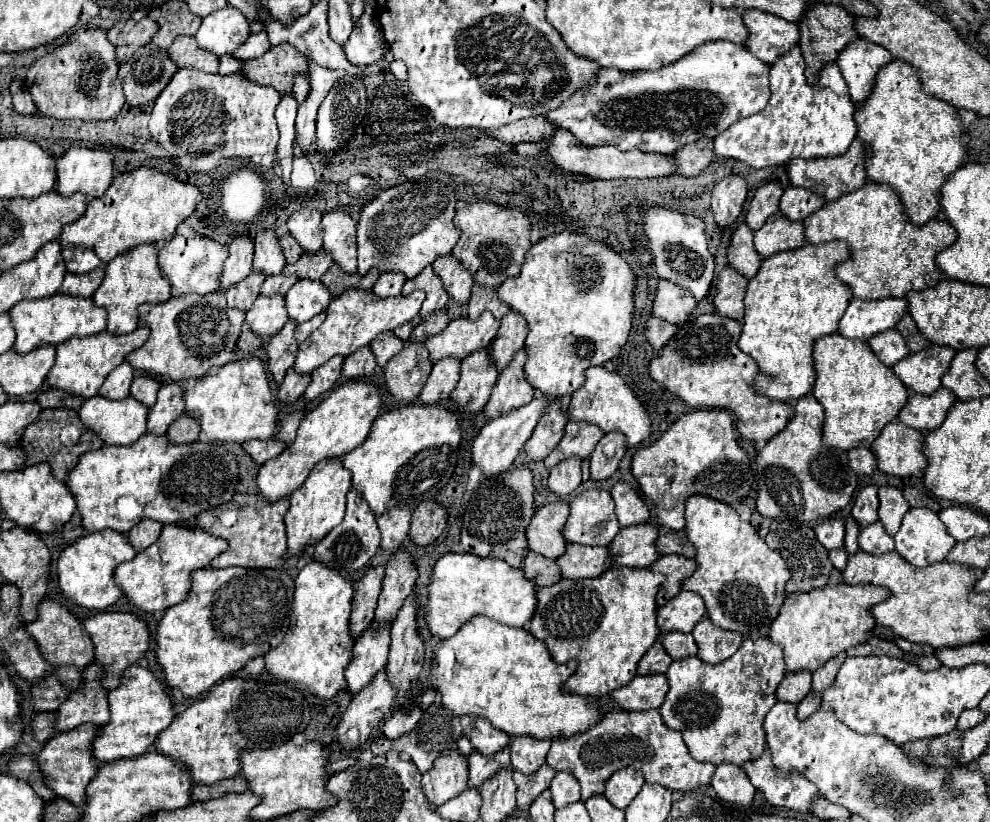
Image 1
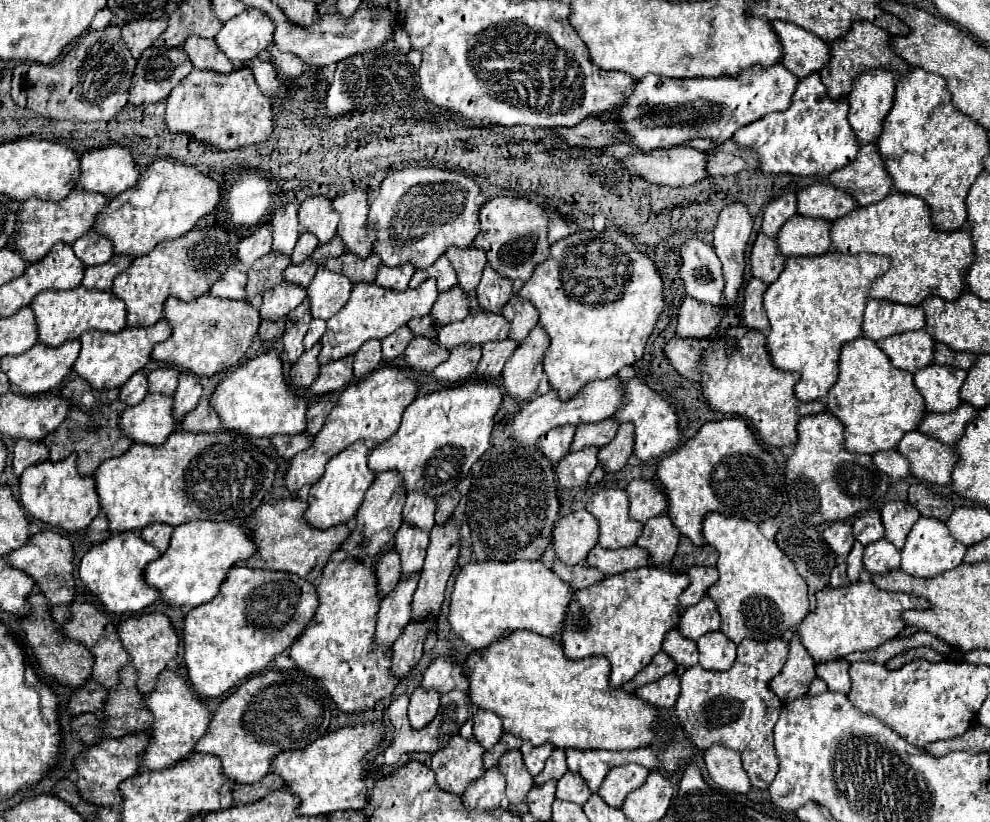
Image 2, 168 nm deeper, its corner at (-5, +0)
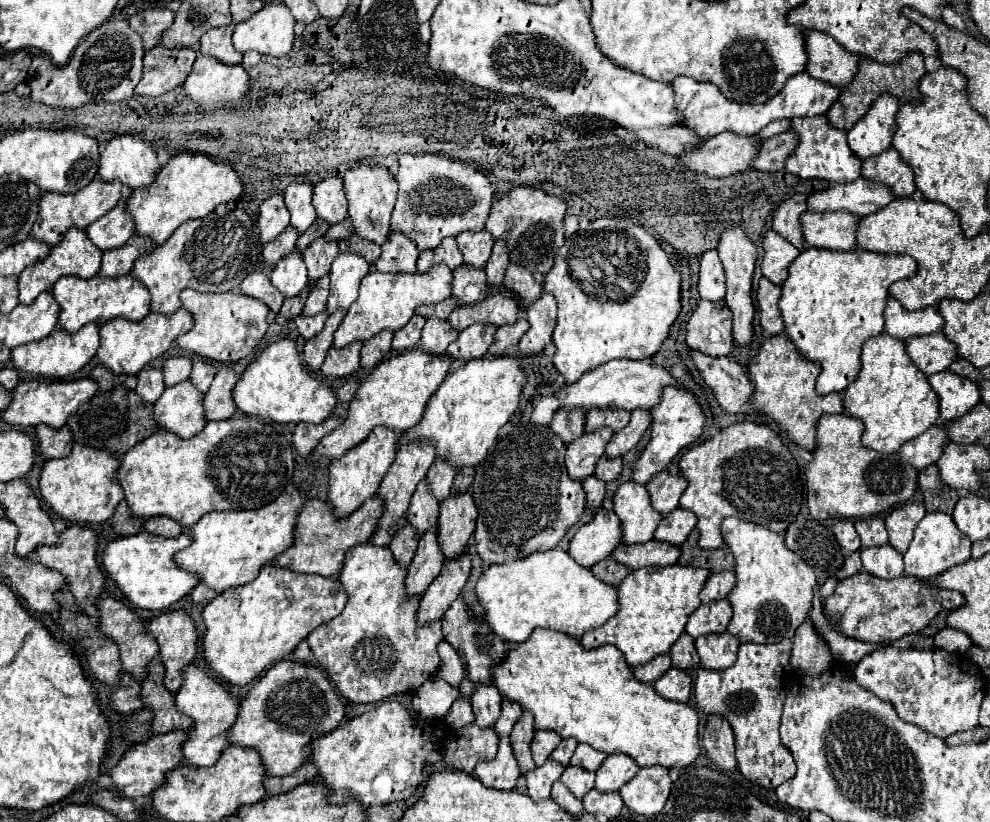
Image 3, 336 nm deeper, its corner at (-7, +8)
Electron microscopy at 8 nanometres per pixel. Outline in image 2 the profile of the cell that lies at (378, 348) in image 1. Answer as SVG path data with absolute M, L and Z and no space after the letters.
M403 326L403 328L395 330L391 336L387 336L383 340L383 360L393 362L399 356L403 356L403 352L405 352L407 344L411 342L411 338L413 338L413 334L411 334L409 326Z

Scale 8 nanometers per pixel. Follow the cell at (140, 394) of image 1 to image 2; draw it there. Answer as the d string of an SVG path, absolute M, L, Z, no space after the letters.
M157 368L149 374L149 392L161 392L161 394L173 394L179 380L177 368Z

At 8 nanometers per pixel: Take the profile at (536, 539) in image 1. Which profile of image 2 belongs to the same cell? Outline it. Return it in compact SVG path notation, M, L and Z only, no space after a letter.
M579 510L579 512L573 512L573 514L557 520L557 528L553 530L553 548L561 562L565 562L569 566L577 566L577 564L585 564L587 554L597 546L597 538L599 538L597 518L593 514L589 514L587 510Z

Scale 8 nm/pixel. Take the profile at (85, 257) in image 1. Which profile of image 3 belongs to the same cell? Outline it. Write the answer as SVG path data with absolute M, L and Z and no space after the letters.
M117 204L117 208L113 208L109 214L93 222L85 230L85 234L87 238L93 240L97 248L111 250L111 248L123 246L129 240L129 236L133 234L133 222L127 216L123 204Z

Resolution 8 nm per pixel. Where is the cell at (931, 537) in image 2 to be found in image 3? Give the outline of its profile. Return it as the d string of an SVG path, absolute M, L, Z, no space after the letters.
M927 512L923 520L915 528L915 536L905 552L905 574L915 578L929 578L937 576L951 566L963 564L971 558L971 540L959 532L953 518L943 512Z

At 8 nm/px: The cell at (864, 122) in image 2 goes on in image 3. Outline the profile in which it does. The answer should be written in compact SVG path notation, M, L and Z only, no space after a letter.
M881 94L871 102L869 110L847 132L849 148L861 160L869 156L877 156L879 152L891 148L897 108L899 108L897 96Z

